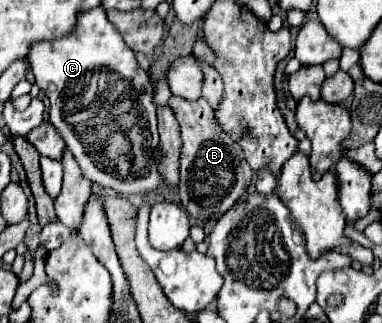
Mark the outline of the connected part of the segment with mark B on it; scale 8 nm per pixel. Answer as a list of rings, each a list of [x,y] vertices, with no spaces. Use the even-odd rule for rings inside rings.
[[[170,97],[168,107],[176,115],[182,131],[178,185],[182,205],[194,219],[218,219],[246,193],[252,181],[252,171],[242,155],[242,147],[218,125],[214,109],[206,99],[186,101],[182,97]]]

